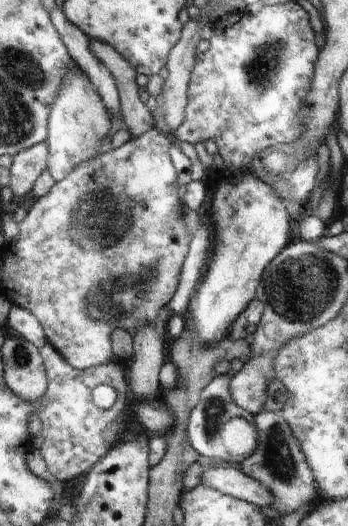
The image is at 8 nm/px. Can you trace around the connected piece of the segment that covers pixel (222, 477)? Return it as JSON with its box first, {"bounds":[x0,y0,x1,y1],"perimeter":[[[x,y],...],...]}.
{"bounds":[200,466,272,508],"perimeter":[[[236,466],[233,468],[206,467],[200,483],[206,484],[212,490],[250,502],[258,508],[272,506],[270,492],[260,482],[242,473]]]}

